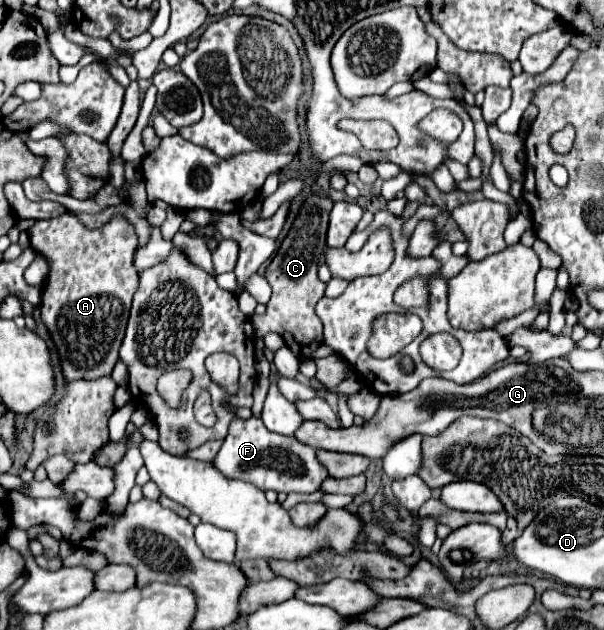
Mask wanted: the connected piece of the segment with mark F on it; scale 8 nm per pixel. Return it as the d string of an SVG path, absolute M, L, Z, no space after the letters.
M250 417L248 421L234 419L228 431L228 437L220 449L220 453L214 459L216 469L226 475L228 479L240 479L254 483L258 489L268 491L284 491L284 493L314 493L322 487L322 483L328 479L326 467L316 457L316 449L296 441L294 437L284 437L278 433L272 433L264 427L262 419Z

